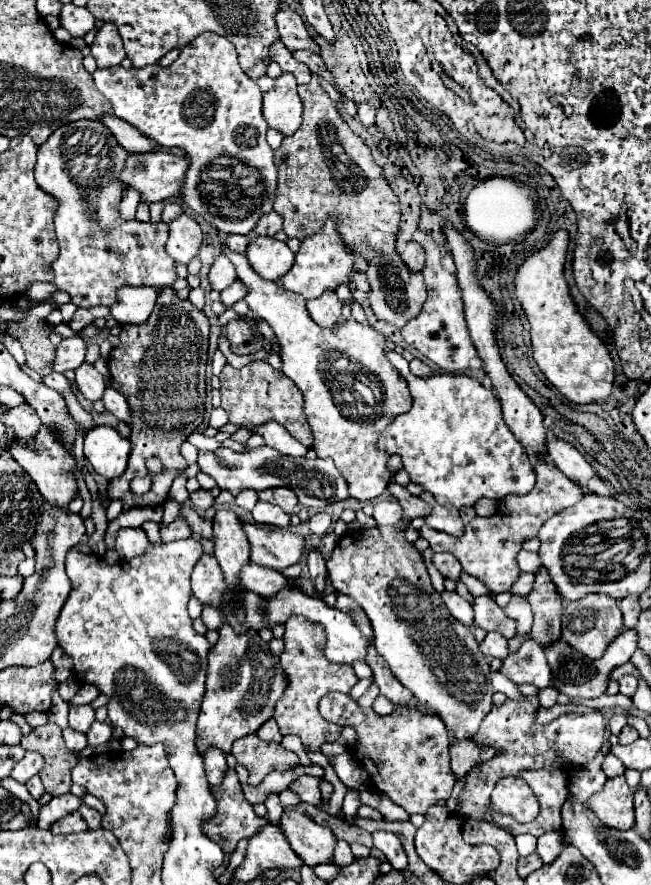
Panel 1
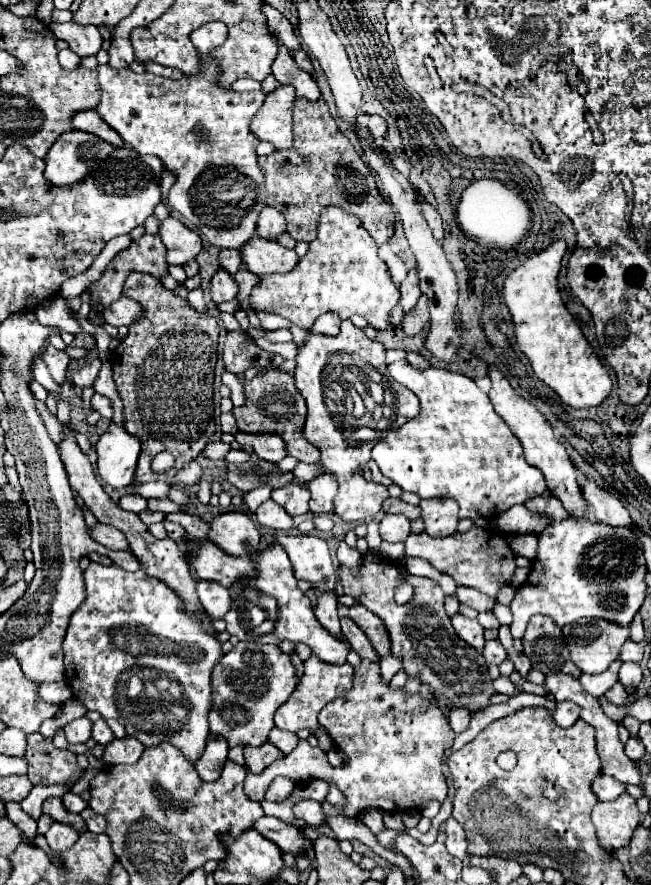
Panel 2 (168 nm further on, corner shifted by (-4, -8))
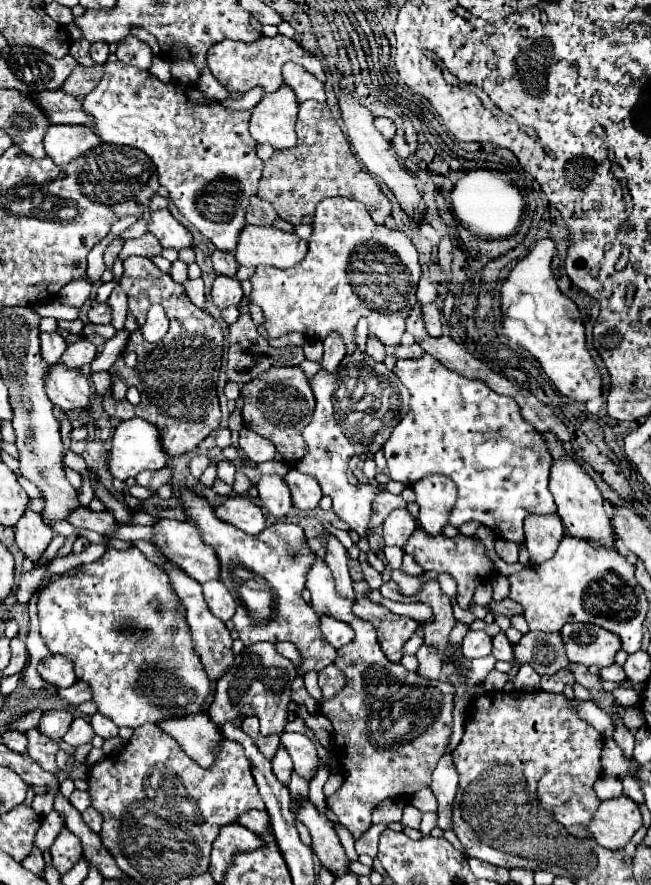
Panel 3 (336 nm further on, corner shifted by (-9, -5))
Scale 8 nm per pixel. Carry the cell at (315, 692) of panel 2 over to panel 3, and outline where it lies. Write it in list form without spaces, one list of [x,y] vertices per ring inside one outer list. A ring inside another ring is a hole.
[[[330,665],[318,673],[318,685],[322,689],[324,699],[338,693],[338,689],[342,689],[344,683],[346,683],[346,679],[342,677],[342,673],[338,673],[336,665]]]

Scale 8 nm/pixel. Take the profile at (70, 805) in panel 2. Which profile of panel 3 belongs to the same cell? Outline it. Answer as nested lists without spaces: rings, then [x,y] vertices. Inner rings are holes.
[[[74,791],[72,795],[70,795],[70,799],[68,799],[80,813],[84,813],[88,807],[90,807],[90,797],[88,797],[88,793],[86,791]]]

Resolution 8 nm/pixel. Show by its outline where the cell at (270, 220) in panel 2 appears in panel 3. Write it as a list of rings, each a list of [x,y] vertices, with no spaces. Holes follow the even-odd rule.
[[[252,195],[250,197],[250,205],[246,209],[246,221],[248,223],[254,223],[254,225],[272,225],[272,221],[276,219],[278,215],[274,213],[272,205],[264,199],[260,199],[258,195]]]

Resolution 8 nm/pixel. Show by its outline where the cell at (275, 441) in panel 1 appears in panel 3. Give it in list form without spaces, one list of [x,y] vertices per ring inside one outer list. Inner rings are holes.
[[[246,427],[240,431],[240,447],[244,451],[244,457],[252,463],[272,461],[276,457],[274,445],[270,441],[266,441],[264,437],[260,437],[258,433],[246,429]]]

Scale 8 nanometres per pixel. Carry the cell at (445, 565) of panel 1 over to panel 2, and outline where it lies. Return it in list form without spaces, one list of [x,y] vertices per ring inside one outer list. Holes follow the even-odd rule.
[[[457,586],[457,598],[459,598],[459,602],[475,608],[477,612],[489,612],[491,606],[495,604],[493,598],[481,594],[481,592],[477,592],[477,590],[469,588],[469,586]]]

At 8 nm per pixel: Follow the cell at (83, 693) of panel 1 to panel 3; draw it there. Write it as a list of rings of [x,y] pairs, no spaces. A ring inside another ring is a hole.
[[[66,709],[46,711],[46,713],[42,715],[42,719],[40,719],[40,727],[38,727],[38,729],[40,729],[46,737],[50,737],[50,739],[54,739],[54,741],[60,741],[60,739],[64,737],[64,733],[68,731],[72,719],[74,719],[74,715],[72,715],[70,711],[66,711]]]

